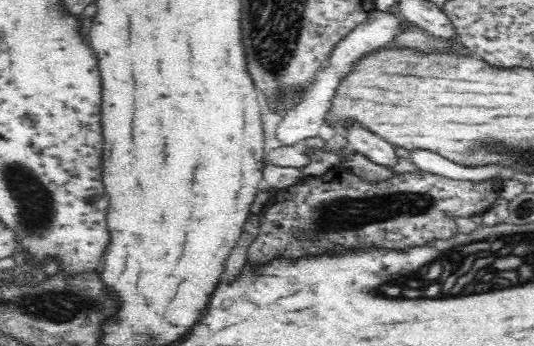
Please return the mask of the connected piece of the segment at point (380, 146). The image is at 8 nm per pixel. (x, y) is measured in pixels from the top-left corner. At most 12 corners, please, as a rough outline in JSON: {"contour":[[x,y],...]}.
{"contour":[[361,129],[343,134],[356,153],[389,169],[397,165],[395,148]]}

